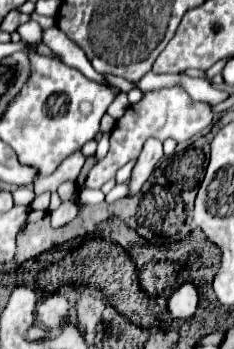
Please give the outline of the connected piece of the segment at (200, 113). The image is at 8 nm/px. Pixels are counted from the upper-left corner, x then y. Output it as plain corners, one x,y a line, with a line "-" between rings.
162,88
156,92
144,94
144,98
138,104
128,106
124,116
120,120
116,120
116,126
112,128
112,134
110,134
110,152
102,162
98,162
90,170
84,186
102,188
108,180
112,180
116,176
116,172
124,164
128,164
130,160
136,160
136,156
140,154
140,150
148,138
158,138
162,142
166,138
174,138
176,142
188,142
196,134
202,134
202,130
206,130
212,124
212,118
214,116
210,112
210,106
190,100
190,96
182,88

